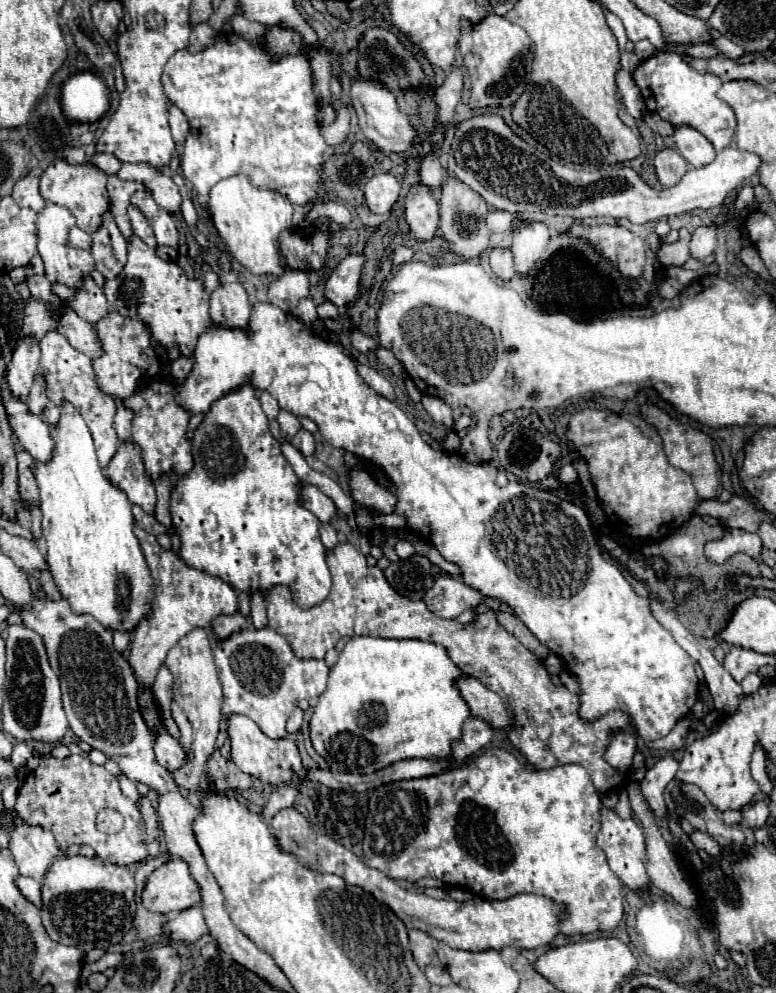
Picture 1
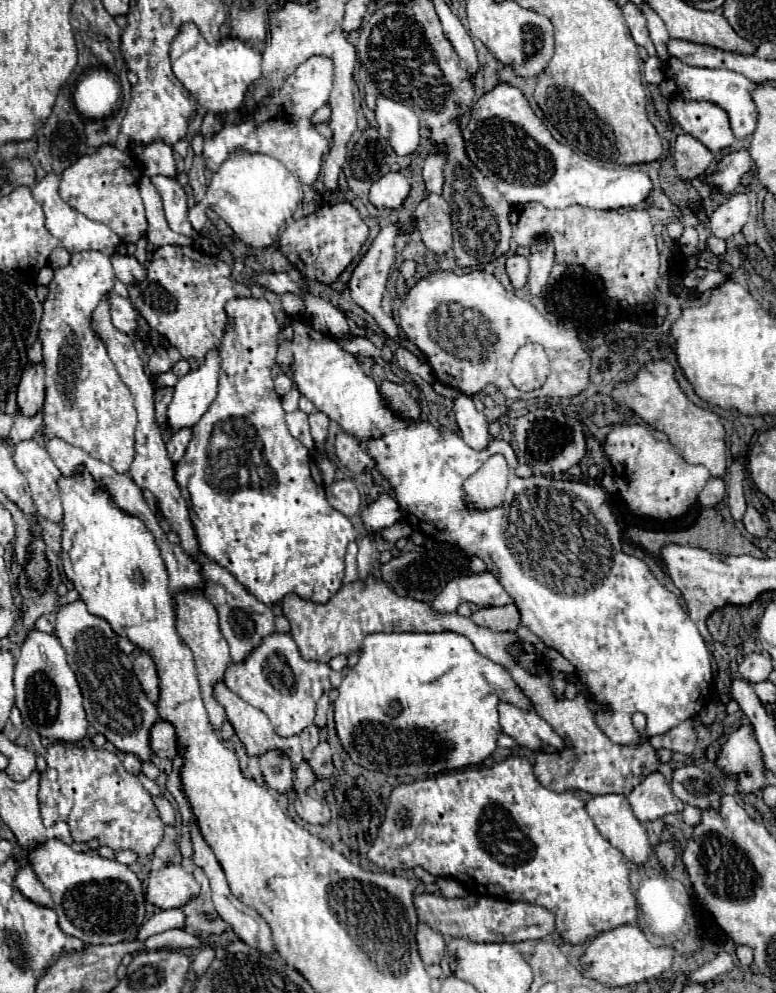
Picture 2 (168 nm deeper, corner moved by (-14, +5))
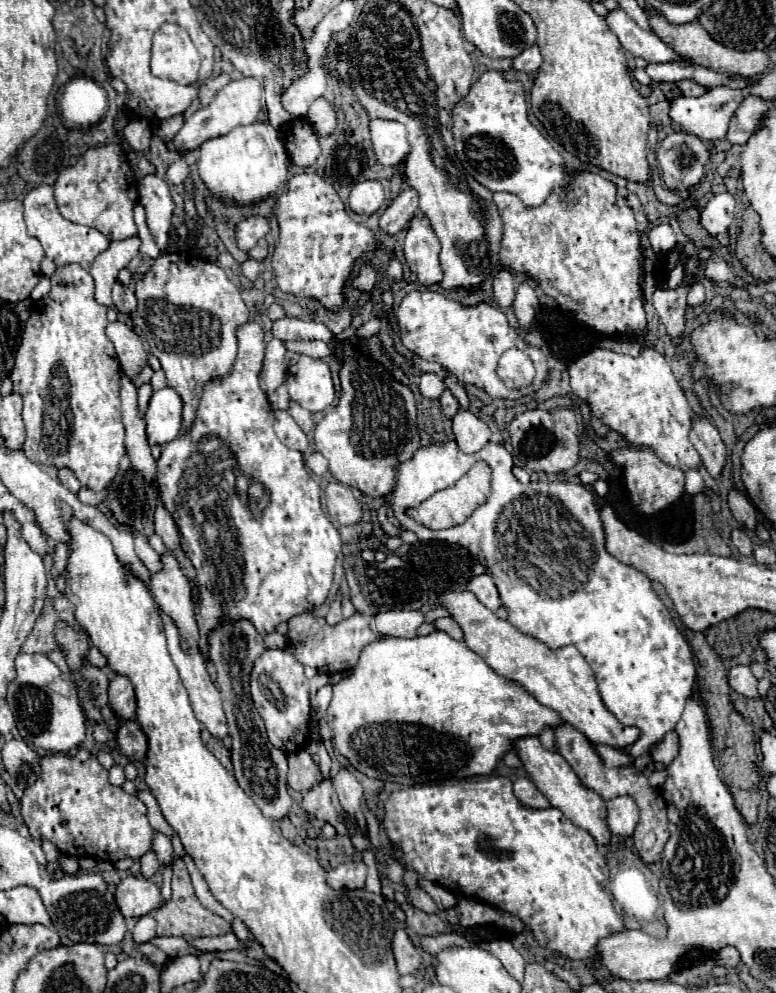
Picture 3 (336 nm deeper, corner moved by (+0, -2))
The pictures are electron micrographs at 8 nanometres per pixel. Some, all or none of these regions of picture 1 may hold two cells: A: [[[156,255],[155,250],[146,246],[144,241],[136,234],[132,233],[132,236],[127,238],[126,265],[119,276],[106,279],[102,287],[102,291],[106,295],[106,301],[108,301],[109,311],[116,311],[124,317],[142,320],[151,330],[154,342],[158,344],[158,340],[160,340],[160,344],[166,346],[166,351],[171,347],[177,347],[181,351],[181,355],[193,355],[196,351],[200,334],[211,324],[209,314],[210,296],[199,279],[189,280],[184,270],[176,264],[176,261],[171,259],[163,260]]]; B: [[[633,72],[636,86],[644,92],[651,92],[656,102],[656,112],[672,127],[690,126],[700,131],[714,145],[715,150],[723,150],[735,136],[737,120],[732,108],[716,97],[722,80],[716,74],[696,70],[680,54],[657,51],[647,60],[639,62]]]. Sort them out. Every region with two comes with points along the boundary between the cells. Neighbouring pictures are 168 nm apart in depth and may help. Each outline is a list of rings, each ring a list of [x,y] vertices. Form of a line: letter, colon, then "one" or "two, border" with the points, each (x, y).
A: one
B: one

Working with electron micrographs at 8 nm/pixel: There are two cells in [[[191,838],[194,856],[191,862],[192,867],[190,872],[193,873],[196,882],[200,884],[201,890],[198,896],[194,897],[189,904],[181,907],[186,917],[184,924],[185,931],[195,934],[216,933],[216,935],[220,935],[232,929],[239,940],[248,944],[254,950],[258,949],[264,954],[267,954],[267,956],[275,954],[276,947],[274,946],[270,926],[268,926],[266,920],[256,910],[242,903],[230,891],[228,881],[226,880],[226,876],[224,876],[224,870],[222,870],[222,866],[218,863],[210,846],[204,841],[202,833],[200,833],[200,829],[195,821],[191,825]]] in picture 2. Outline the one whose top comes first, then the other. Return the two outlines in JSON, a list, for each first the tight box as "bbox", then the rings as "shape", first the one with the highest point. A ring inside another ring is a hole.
[{"bbox":[191,821,276,956],"shape":[[[193,821],[191,825],[191,838],[194,849],[191,865],[199,866],[199,868],[203,869],[204,874],[208,876],[211,899],[218,915],[222,917],[222,920],[226,921],[226,924],[230,925],[230,928],[239,940],[248,944],[248,946],[254,948],[254,950],[258,949],[264,954],[267,954],[267,956],[275,954],[276,947],[274,946],[270,926],[268,926],[266,920],[264,920],[256,910],[252,909],[252,907],[248,907],[245,903],[242,903],[242,901],[230,891],[228,881],[226,880],[226,876],[224,876],[224,870],[222,870],[222,866],[218,863],[210,846],[204,841],[202,833],[200,833],[200,829],[195,821]]]},{"bbox":[181,866,231,935],"shape":[[[192,866],[190,872],[193,873],[194,879],[200,884],[200,893],[194,897],[189,904],[181,907],[184,912],[186,921],[184,924],[185,931],[190,933],[211,933],[220,935],[231,928],[218,915],[211,899],[211,890],[208,876],[204,874],[203,869],[199,866]]]}]

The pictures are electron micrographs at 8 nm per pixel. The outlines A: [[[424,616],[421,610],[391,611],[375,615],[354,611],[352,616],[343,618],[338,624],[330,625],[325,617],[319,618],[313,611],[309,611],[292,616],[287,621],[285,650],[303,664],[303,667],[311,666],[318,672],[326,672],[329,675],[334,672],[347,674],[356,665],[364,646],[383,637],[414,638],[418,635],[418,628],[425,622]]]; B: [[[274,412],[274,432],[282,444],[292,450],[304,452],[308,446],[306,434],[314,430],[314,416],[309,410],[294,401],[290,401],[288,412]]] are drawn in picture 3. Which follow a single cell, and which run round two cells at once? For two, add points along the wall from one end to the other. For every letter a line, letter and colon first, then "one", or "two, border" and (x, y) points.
A: two, border (374, 615), (371, 618), (370, 627), (383, 636)
B: two, border (288, 412), (295, 423), (305, 434)

